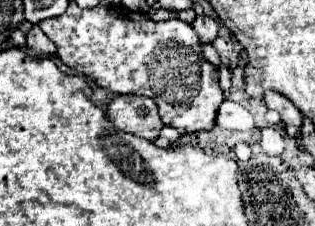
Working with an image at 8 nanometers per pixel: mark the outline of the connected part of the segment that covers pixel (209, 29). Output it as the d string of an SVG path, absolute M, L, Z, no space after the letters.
M196 17L192 27L198 33L200 43L212 43L218 37L218 23L212 17Z

